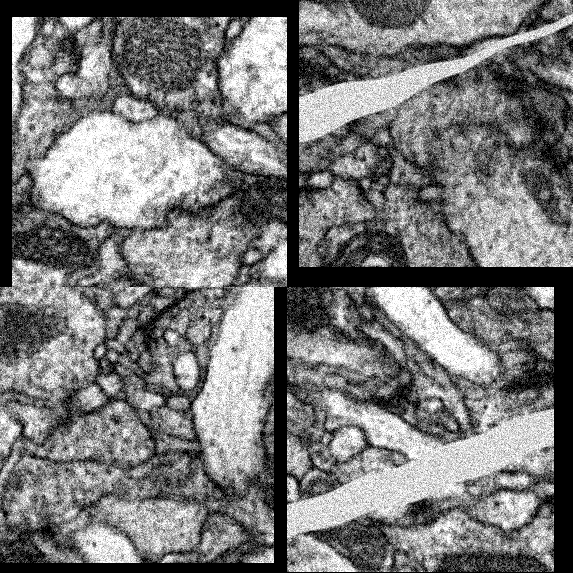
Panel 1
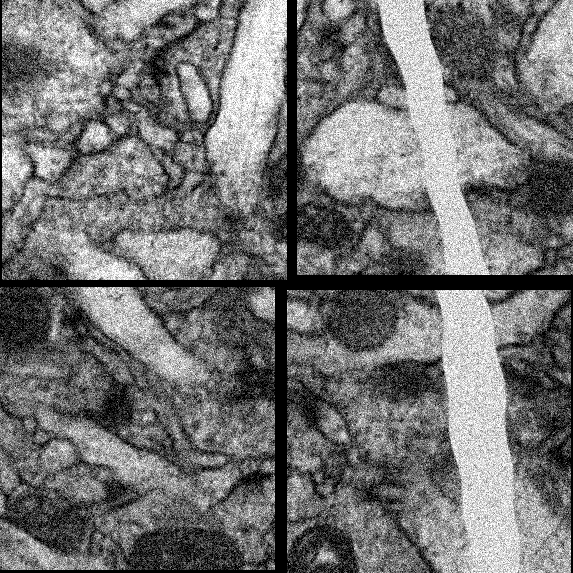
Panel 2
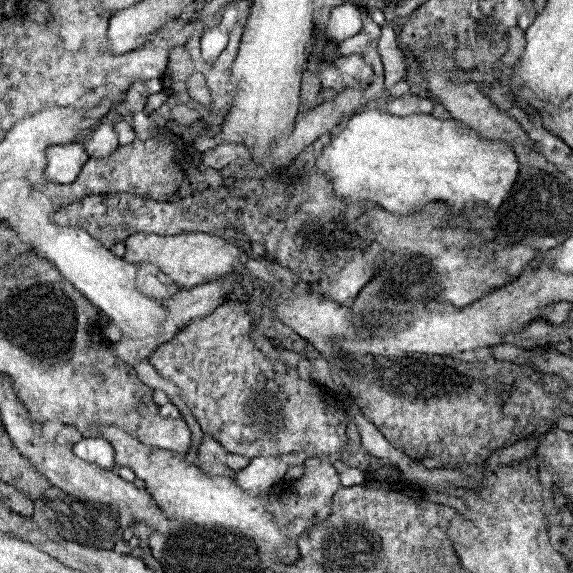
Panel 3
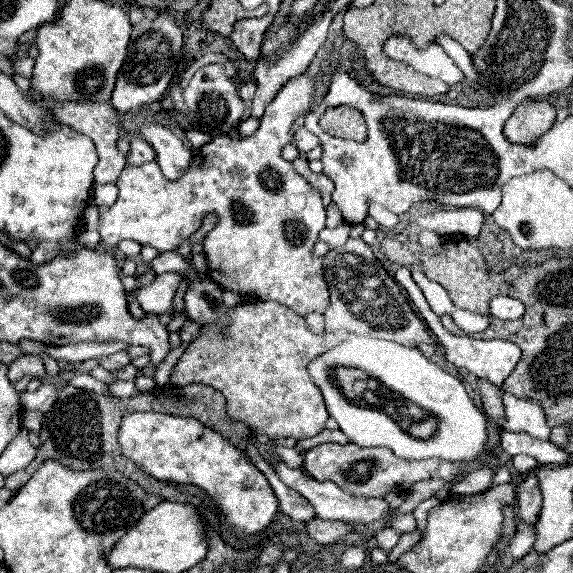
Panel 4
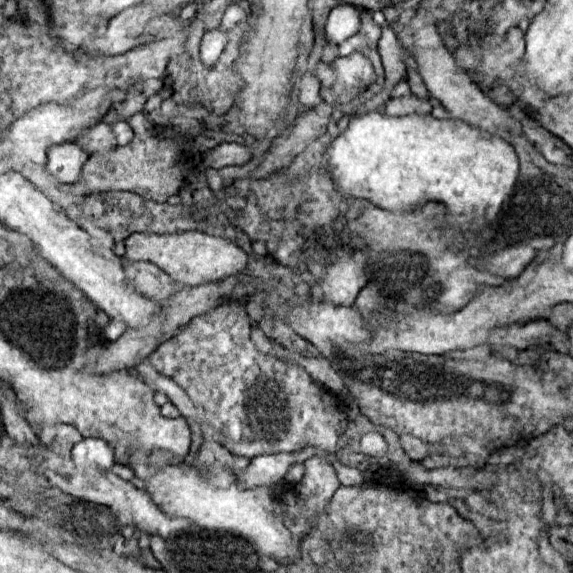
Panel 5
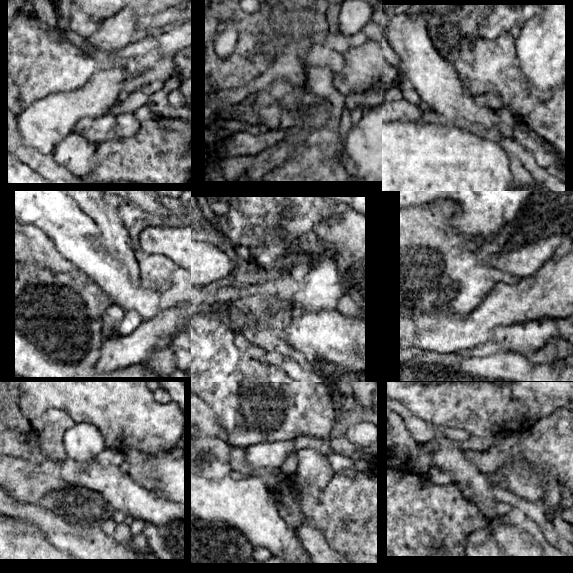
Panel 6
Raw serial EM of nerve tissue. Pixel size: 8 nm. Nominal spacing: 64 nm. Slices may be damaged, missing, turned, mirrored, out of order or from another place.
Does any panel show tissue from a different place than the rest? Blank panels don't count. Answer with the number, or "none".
4

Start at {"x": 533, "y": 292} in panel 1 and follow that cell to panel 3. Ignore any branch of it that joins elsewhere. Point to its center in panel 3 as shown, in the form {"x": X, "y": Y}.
{"x": 462, "y": 413}

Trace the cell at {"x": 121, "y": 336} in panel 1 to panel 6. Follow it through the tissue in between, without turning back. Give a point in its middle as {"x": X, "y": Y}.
{"x": 130, "y": 105}

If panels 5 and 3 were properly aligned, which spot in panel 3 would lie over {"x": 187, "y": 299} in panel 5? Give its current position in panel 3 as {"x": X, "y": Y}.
{"x": 187, "y": 299}

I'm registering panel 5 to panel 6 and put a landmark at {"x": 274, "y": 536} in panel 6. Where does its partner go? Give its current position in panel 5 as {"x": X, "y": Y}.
{"x": 280, "y": 546}

